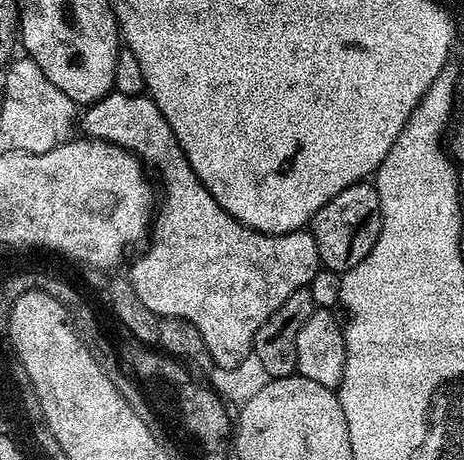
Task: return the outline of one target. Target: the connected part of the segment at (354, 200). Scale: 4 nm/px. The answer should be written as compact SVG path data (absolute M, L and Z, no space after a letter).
M374 182L354 183L341 189L337 197L333 197L328 203L321 205L321 209L317 209L309 224L311 236L317 245L320 264L328 271L342 273L365 261L373 245L377 245L382 220L381 201Z

